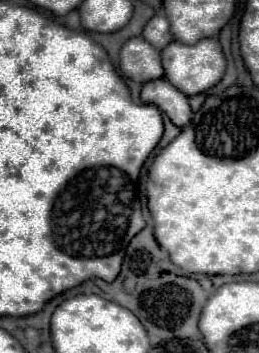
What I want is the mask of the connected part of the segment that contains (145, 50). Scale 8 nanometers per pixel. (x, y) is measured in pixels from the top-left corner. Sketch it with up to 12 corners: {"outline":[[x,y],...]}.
{"outline":[[145,38],[125,42],[121,72],[135,82],[163,76],[161,52]]}

